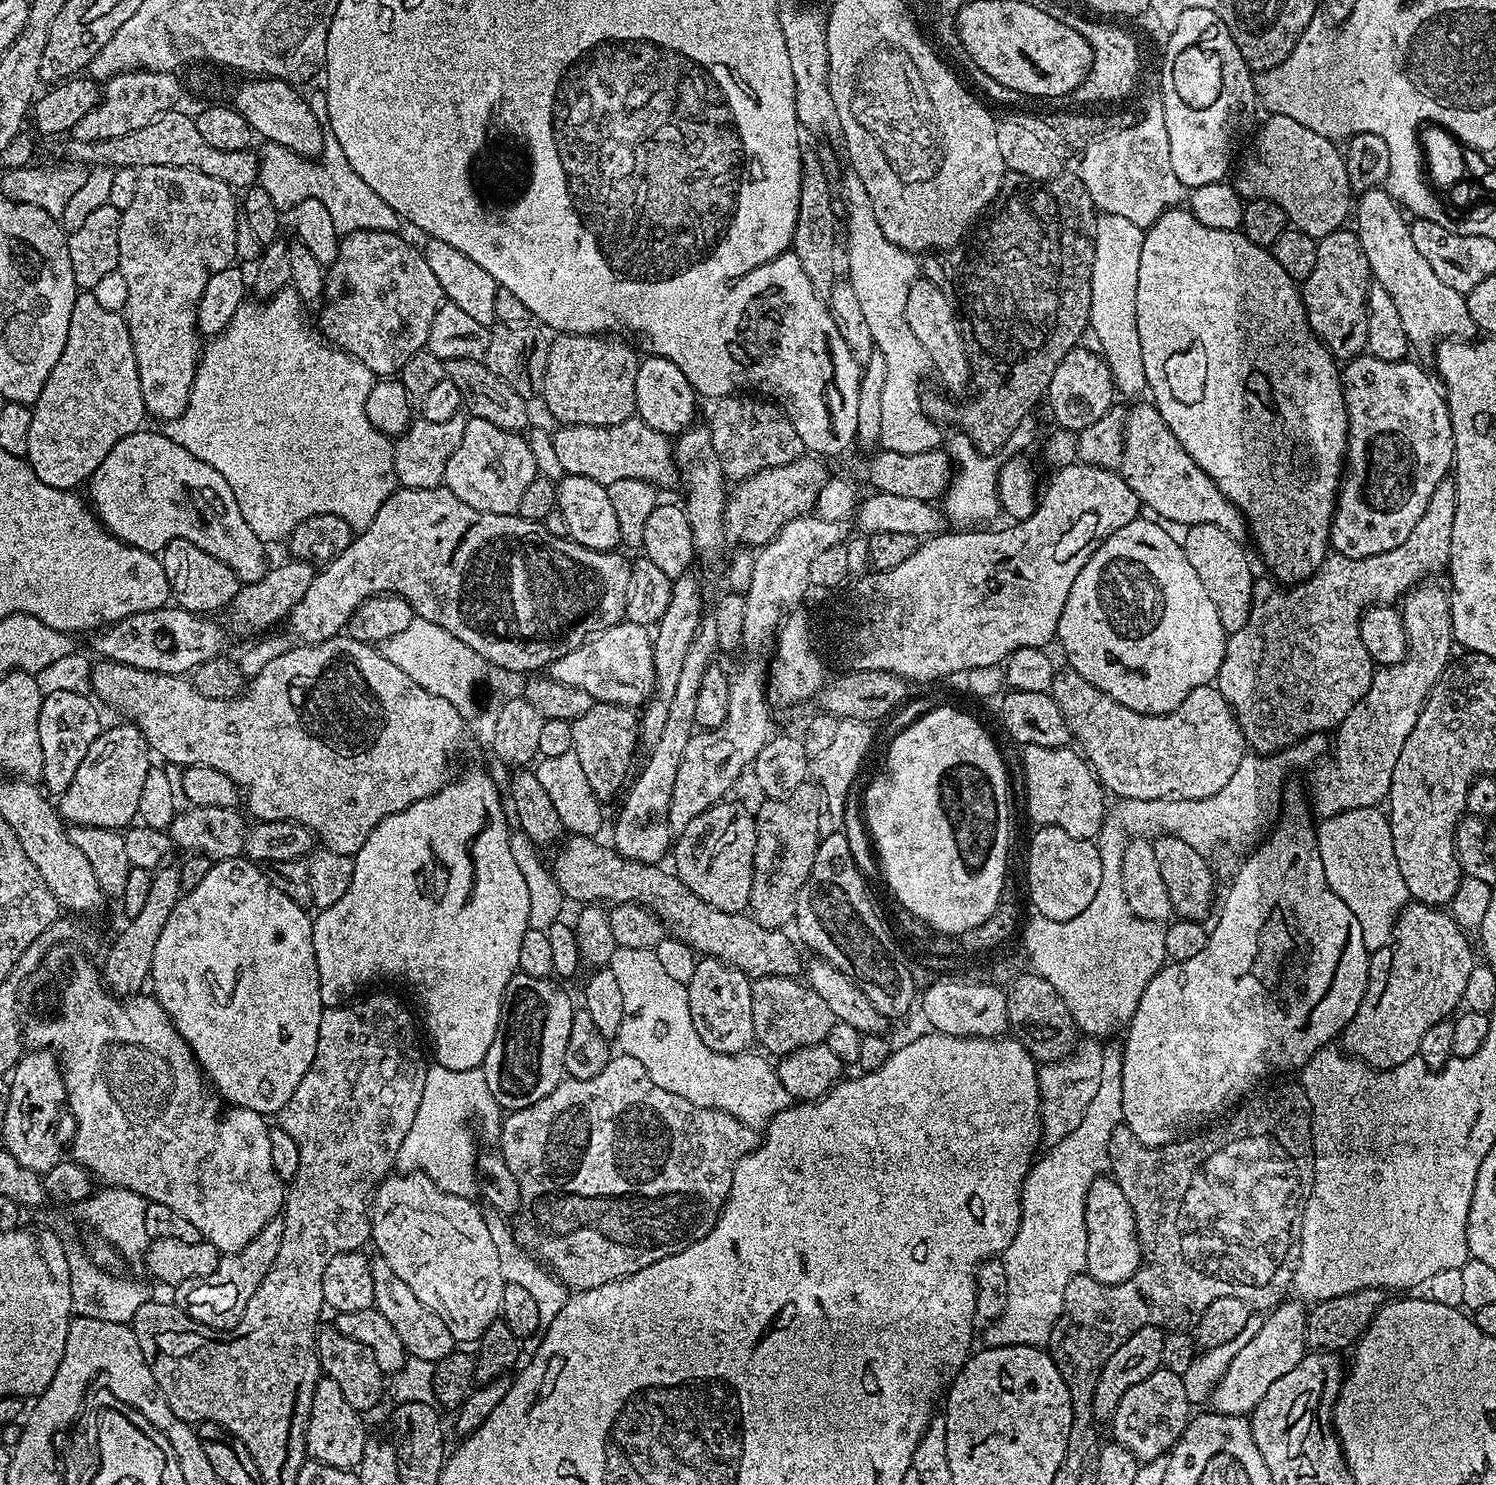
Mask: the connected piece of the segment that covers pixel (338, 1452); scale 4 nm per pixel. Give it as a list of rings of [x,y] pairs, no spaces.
[[[327,1378],[320,1379],[316,1383],[304,1430],[304,1446],[307,1455],[326,1466],[359,1469],[364,1447],[369,1439],[364,1433],[364,1420],[365,1417],[357,1412],[354,1406],[350,1406],[350,1402],[346,1402],[346,1394],[342,1394],[342,1386],[338,1386],[338,1382]]]

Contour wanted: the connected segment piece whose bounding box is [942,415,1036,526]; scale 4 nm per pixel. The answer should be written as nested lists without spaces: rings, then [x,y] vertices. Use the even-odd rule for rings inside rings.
[[[1026,415],[1020,419],[1015,432],[1010,434],[1003,446],[995,453],[980,453],[972,445],[972,439],[964,433],[957,433],[953,438],[948,452],[955,466],[955,472],[945,489],[942,500],[942,508],[951,521],[962,522],[964,526],[970,526],[972,522],[984,522],[992,519],[1001,511],[1000,496],[997,494],[997,478],[1003,464],[1014,456],[1026,452],[1026,448],[1036,438],[1036,418],[1033,415]]]

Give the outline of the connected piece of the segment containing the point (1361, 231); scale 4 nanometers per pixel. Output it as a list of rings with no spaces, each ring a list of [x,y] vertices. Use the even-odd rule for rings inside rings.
[[[1383,187],[1371,188],[1369,192],[1359,193],[1358,200],[1360,202],[1357,201],[1354,206],[1356,237],[1360,239],[1362,250],[1372,268],[1375,283],[1381,284],[1390,294],[1390,298],[1394,298],[1394,306],[1398,310],[1399,316],[1402,317],[1402,326],[1406,326],[1406,338],[1411,351],[1417,352],[1421,356],[1421,358],[1419,357],[1421,361],[1431,361],[1439,341],[1445,338],[1475,337],[1478,329],[1474,318],[1470,316],[1465,293],[1454,290],[1451,286],[1446,286],[1446,282],[1442,282],[1442,278],[1438,278],[1438,274],[1434,274],[1430,262],[1426,262],[1426,258],[1422,258],[1421,252],[1414,246],[1409,221],[1407,219],[1404,221],[1405,213],[1400,205],[1392,199],[1391,194]]]

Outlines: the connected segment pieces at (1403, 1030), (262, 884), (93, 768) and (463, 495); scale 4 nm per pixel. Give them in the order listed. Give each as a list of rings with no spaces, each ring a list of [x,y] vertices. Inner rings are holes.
[[[1415,902],[1405,904],[1396,918],[1396,925],[1392,927],[1392,936],[1398,936],[1398,940],[1400,940],[1400,946],[1396,952],[1398,972],[1408,972],[1408,976],[1416,976],[1414,980],[1406,980],[1408,986],[1402,988],[1406,994],[1404,998],[1408,1002],[1414,1002],[1414,1006],[1418,1006],[1418,1008],[1363,1008],[1362,1005],[1359,1005],[1354,1018],[1342,1033],[1343,1051],[1347,1055],[1355,1056],[1357,1060],[1364,1061],[1368,1067],[1377,1070],[1404,1064],[1409,1058],[1419,1053],[1422,1034],[1426,1034],[1426,1030],[1430,1030],[1430,1026],[1449,1019],[1461,1007],[1461,1005],[1459,1006],[1460,999],[1465,999],[1469,995],[1466,990],[1466,982],[1470,979],[1470,970],[1474,966],[1472,948],[1468,945],[1467,938],[1464,937],[1467,936],[1465,929],[1461,928],[1447,911],[1431,904]]]
[[[238,855],[229,860],[215,861],[210,874],[206,874],[206,878],[202,878],[202,882],[194,886],[194,890],[181,895],[170,918],[166,918],[166,926],[162,926],[162,934],[158,934],[158,946],[154,946],[154,962],[150,977],[150,988],[153,988],[151,991],[154,993],[154,999],[165,1008],[178,1034],[189,1044],[211,1087],[213,1089],[216,1087],[220,1091],[219,1099],[224,1102],[229,1100],[227,1102],[229,1105],[265,1114],[279,1113],[280,1108],[286,1106],[286,1102],[290,1102],[290,1094],[298,1090],[298,1082],[306,1078],[310,1062],[314,1062],[314,1050],[318,1046],[318,1026],[325,1007],[320,997],[318,966],[314,958],[313,917],[307,915],[309,913],[305,909],[292,902],[271,883],[267,871],[259,863]]]
[[[120,722],[117,728],[105,727],[94,746],[86,750],[86,758],[82,758],[82,766],[78,766],[74,782],[70,782],[65,792],[59,793],[61,817],[72,826],[127,829],[137,819],[142,788],[146,786],[148,773],[154,768],[151,759],[146,738],[135,724]]]
[[[472,416],[466,422],[466,434],[462,434],[458,450],[454,450],[454,454],[450,454],[450,462],[446,462],[443,487],[466,502],[466,506],[474,506],[474,510],[517,515],[522,494],[538,477],[536,456],[524,438],[519,432],[502,430],[502,426],[486,422],[486,418]]]

